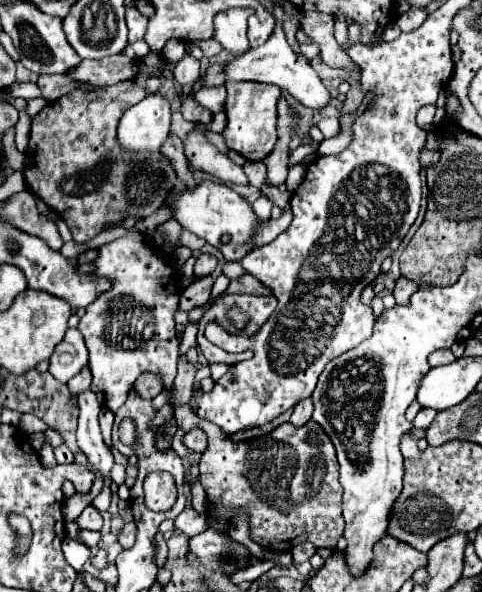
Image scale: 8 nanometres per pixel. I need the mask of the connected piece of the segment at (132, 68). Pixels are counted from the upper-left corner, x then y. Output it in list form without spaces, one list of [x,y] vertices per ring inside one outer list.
[[[117,54],[103,60],[81,60],[81,64],[77,64],[73,72],[67,72],[67,76],[97,88],[97,86],[113,86],[119,80],[131,80],[137,76],[137,72],[139,68],[135,60]]]

